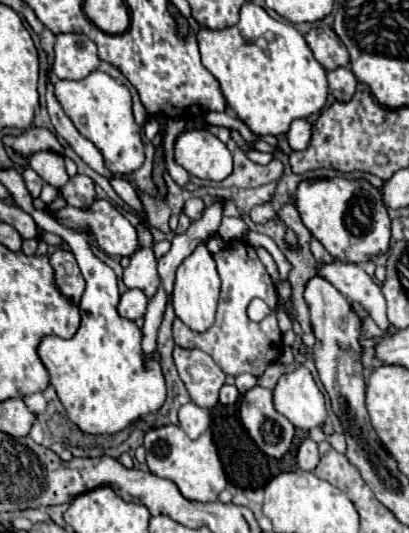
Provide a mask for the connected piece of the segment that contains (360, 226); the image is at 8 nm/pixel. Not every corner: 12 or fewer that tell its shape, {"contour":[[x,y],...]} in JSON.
{"contour":[[306,179],[302,223],[344,263],[390,247],[390,217],[366,179]]}

